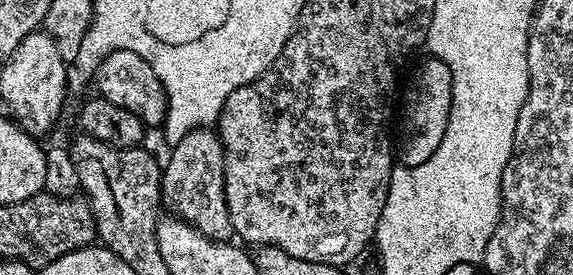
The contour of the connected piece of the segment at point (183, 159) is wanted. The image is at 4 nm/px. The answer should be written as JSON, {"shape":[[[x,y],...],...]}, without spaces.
{"shape":[[[190,127],[189,132],[183,134],[183,138],[179,138],[177,144],[172,145],[169,160],[163,165],[161,173],[161,192],[164,199],[166,196],[171,203],[177,204],[176,211],[182,219],[196,225],[201,232],[212,237],[213,240],[228,241],[234,235],[225,201],[225,147],[221,144],[220,135],[212,127]]]}

